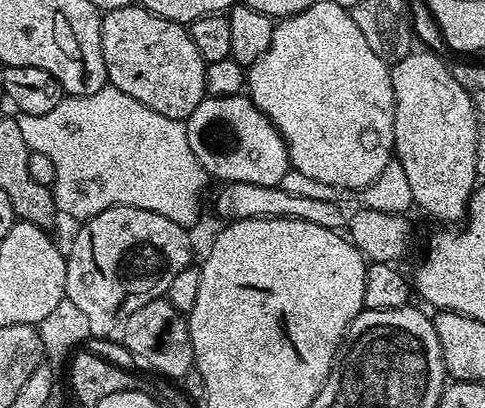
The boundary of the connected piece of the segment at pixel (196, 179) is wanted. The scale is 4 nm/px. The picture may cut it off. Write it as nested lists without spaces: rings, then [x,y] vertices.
[[[106,83],[99,91],[95,91],[95,95],[62,96],[55,111],[47,111],[46,115],[20,114],[17,117],[17,122],[19,123],[19,131],[22,132],[23,141],[27,143],[30,152],[46,155],[54,164],[55,179],[51,188],[56,207],[64,216],[66,213],[67,216],[74,217],[77,223],[84,223],[89,218],[107,211],[113,205],[126,205],[127,207],[150,209],[155,211],[155,215],[164,215],[166,219],[171,219],[171,223],[179,223],[186,227],[193,227],[193,224],[196,223],[197,216],[201,213],[201,192],[204,191],[205,184],[210,184],[211,178],[199,163],[199,159],[195,159],[195,151],[191,151],[191,142],[187,139],[185,121],[167,119],[167,115],[159,115],[159,111],[151,111],[151,107],[139,103],[139,99],[131,99],[131,95],[127,95],[115,88],[114,85]]]

